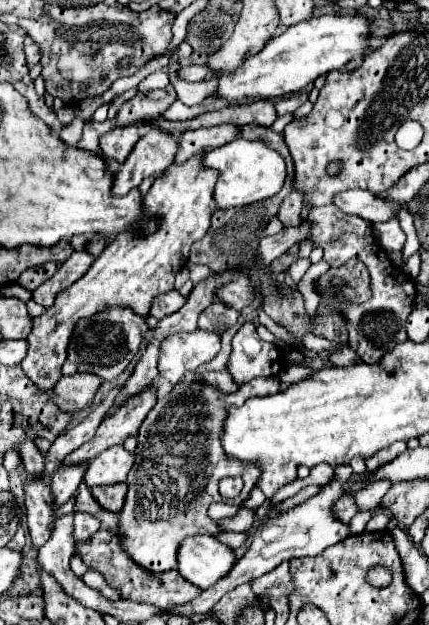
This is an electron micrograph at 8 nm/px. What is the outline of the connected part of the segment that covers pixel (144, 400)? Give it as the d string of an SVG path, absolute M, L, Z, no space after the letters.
M148 385L140 395L132 395L132 399L126 399L112 415L108 415L100 423L94 439L84 443L80 449L72 451L62 465L86 463L98 453L106 451L108 447L122 443L128 435L136 435L142 419L156 403L156 391L158 391L156 385Z

